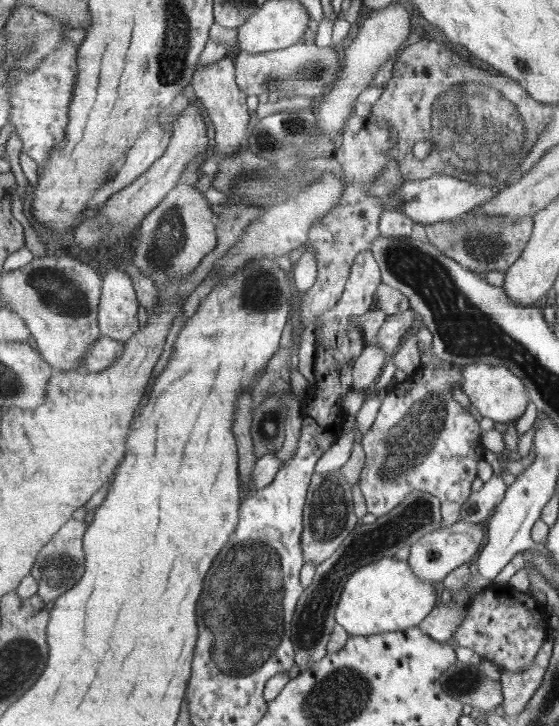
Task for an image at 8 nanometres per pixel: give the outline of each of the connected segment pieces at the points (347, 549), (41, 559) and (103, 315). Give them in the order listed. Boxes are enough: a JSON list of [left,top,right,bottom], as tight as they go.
[[291,491,442,672],[32,520,89,603],[99,267,139,344]]

